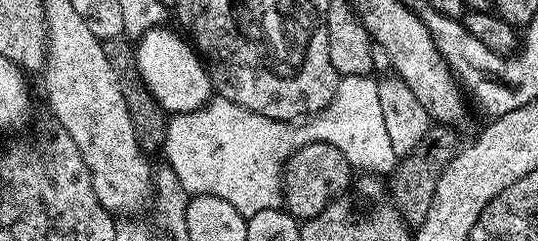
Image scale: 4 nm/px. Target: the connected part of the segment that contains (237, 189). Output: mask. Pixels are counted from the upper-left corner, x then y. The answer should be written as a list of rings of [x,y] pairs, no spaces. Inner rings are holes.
[[[370,76],[339,77],[336,96],[317,116],[302,121],[277,122],[268,116],[254,114],[243,106],[232,104],[232,100],[213,97],[198,110],[173,115],[166,126],[162,156],[165,163],[176,173],[180,184],[189,195],[219,196],[228,200],[236,212],[247,216],[256,212],[273,210],[283,205],[282,172],[286,162],[302,146],[310,142],[332,142],[344,152],[351,167],[359,171],[386,176],[399,165],[400,158],[392,152],[392,140],[384,132],[384,115],[380,113],[380,92],[377,81]]]

